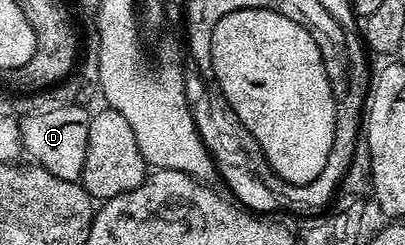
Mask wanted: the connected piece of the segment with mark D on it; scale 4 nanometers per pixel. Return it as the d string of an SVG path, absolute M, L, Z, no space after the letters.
M50 106L35 116L21 117L18 125L25 155L30 155L35 165L48 169L56 178L81 181L84 154L88 150L90 117L91 113L82 106L77 109Z

